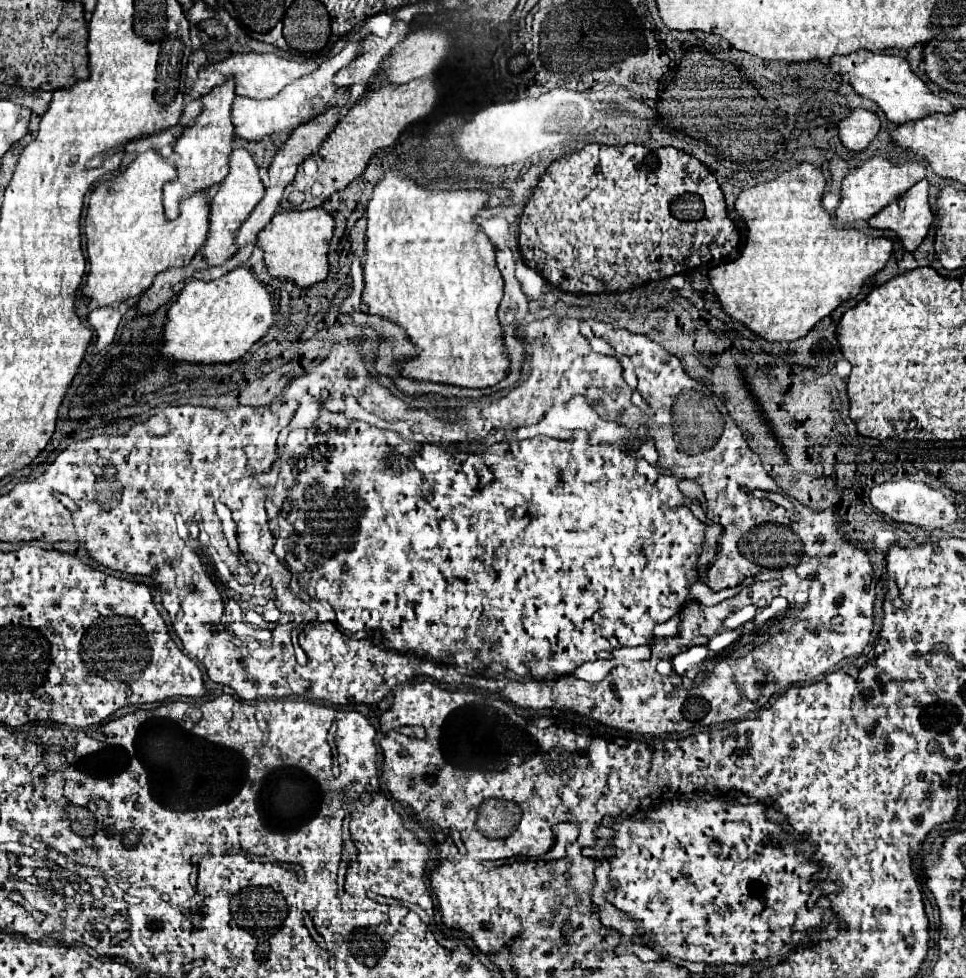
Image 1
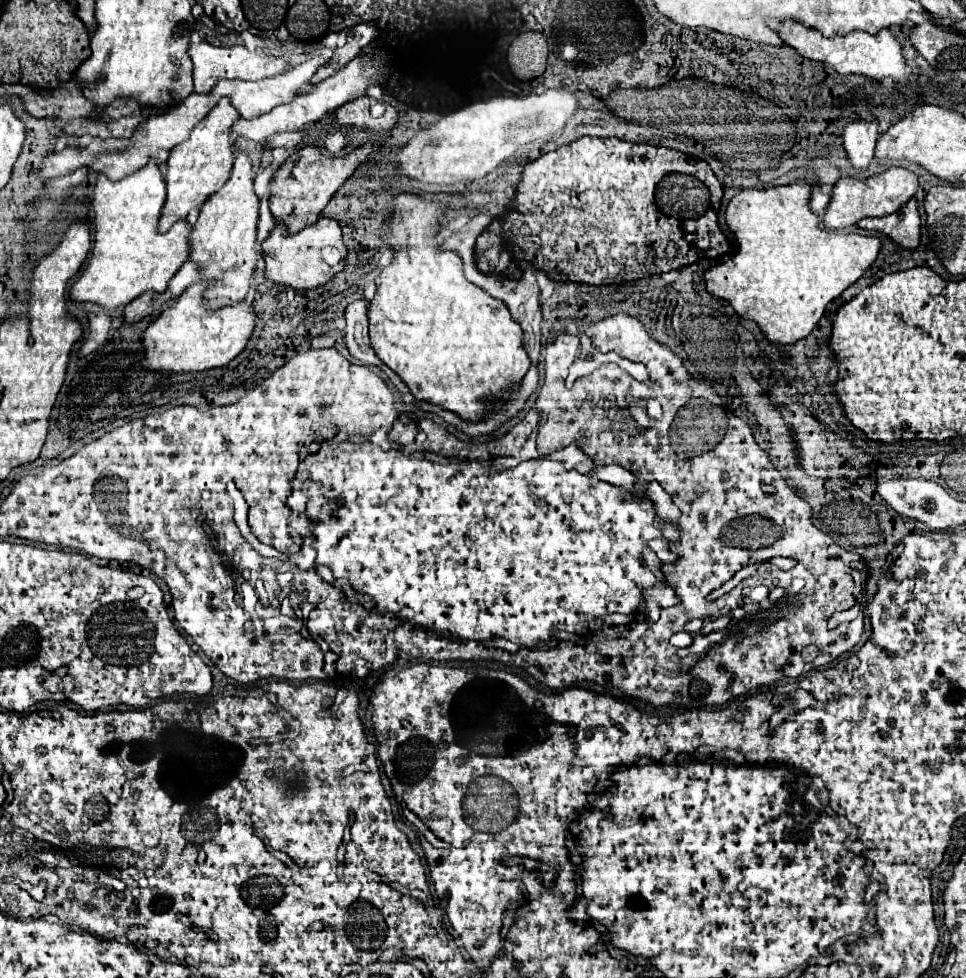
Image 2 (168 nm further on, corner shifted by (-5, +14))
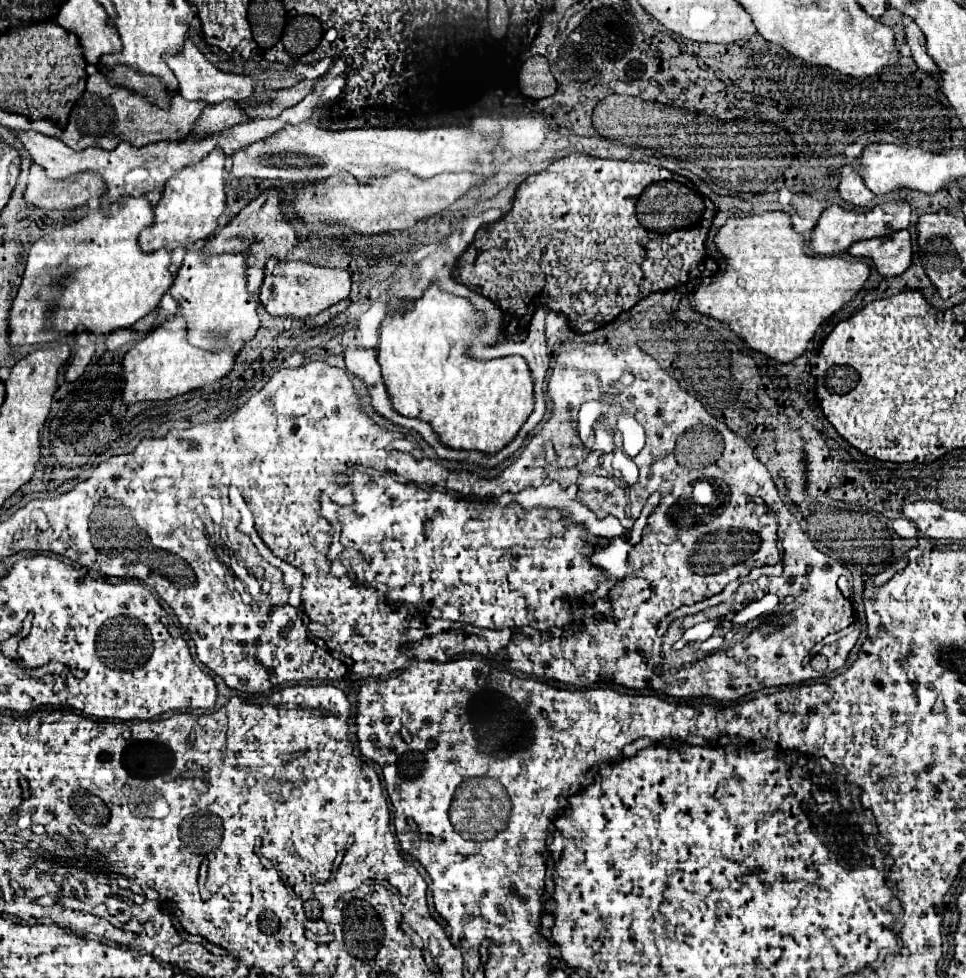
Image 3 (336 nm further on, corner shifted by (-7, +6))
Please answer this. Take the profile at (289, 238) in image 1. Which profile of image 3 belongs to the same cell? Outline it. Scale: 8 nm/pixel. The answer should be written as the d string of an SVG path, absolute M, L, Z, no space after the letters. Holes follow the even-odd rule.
M268 258L266 274L264 274L264 284L262 284L262 290L260 290L260 302L262 302L262 306L266 308L266 312L270 316L292 316L296 320L306 320L308 316L316 316L322 310L328 310L336 302L344 300L348 294L350 294L350 276L344 270L318 268L318 266L310 266L310 264L304 264L304 262L282 264L276 258Z

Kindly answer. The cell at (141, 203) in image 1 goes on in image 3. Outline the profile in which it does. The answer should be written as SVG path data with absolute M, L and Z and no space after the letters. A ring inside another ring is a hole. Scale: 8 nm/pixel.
M146 196L124 198L120 204L112 204L110 214L96 210L90 216L74 224L68 224L60 230L54 230L42 236L36 244L32 244L26 272L8 316L10 344L12 346L36 344L40 334L52 334L52 332L108 334L112 330L130 328L136 320L150 314L174 282L172 274L168 272L170 252L160 250L144 254L138 246L138 234L144 228L152 226L152 220L154 220L154 208L146 200Z

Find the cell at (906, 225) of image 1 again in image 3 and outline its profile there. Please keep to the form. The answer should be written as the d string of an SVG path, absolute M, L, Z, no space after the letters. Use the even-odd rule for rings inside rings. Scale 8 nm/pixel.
M898 230L892 236L872 238L852 244L848 254L854 258L870 258L880 276L900 276L912 262L912 244L908 230Z

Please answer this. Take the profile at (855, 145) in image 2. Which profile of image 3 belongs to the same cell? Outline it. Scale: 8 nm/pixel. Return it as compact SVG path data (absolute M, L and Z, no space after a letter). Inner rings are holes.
M856 164L842 168L838 192L840 192L840 198L844 202L848 202L852 206L860 206L860 208L866 208L874 198L874 194L864 186L864 180L860 178Z

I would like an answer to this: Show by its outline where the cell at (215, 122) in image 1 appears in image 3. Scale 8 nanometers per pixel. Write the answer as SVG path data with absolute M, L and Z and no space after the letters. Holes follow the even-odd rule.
M212 152L198 164L184 166L176 172L164 192L160 202L154 208L154 224L140 232L138 244L142 252L156 252L156 250L176 250L178 246L196 244L206 240L218 228L218 216L224 212L226 194L224 194L224 164L226 156L222 152Z

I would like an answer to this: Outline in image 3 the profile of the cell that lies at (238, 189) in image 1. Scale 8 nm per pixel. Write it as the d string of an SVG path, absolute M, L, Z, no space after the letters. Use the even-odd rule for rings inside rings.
M188 250L184 258L184 266L180 268L172 288L168 294L178 304L178 314L186 320L188 342L202 350L218 352L220 348L242 348L248 340L252 340L260 328L260 320L256 314L256 302L252 294L246 290L246 254L220 254L220 256L206 256L202 250Z

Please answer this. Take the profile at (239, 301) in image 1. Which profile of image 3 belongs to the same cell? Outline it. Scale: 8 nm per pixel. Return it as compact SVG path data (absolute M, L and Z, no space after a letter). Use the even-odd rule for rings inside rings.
M170 318L168 322L156 326L142 342L134 344L122 360L124 404L144 402L144 400L170 400L174 396L186 394L190 390L202 388L224 378L234 366L234 352L224 348L220 352L206 352L194 348L186 340L184 318Z

